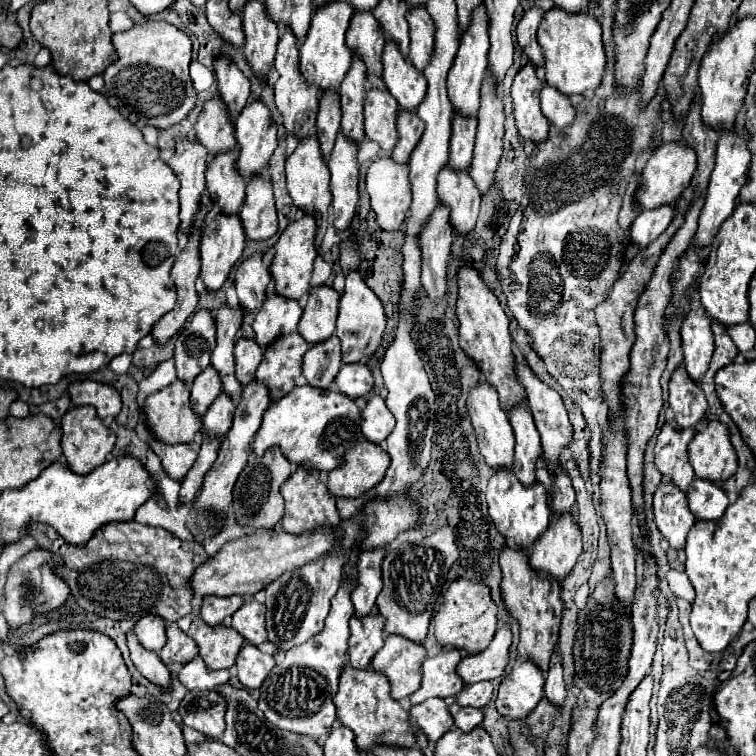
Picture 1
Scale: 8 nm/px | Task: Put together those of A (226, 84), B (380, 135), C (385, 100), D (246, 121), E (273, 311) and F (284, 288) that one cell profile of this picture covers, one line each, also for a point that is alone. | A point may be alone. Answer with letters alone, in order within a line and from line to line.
A
B C
D
E
F

